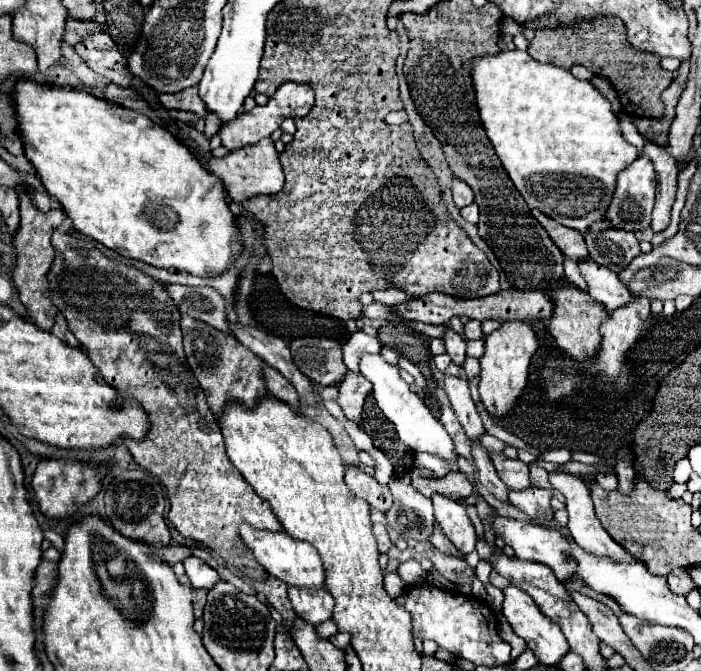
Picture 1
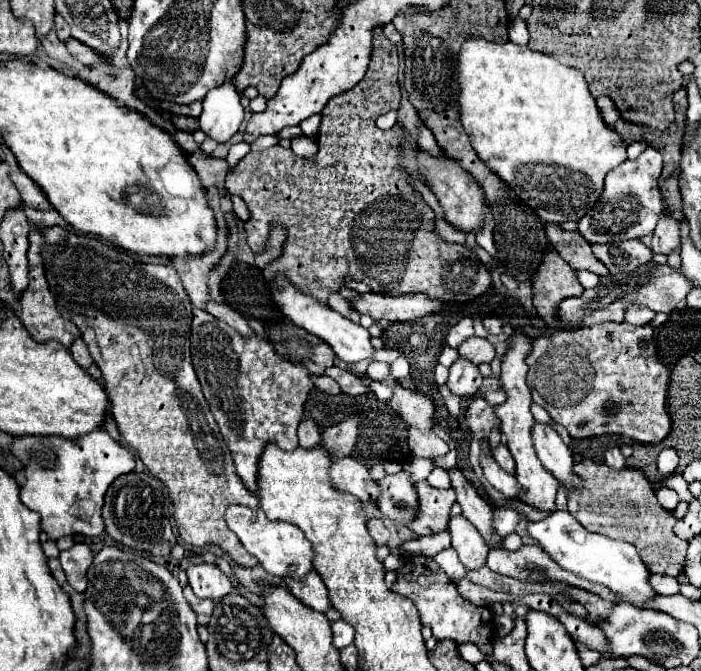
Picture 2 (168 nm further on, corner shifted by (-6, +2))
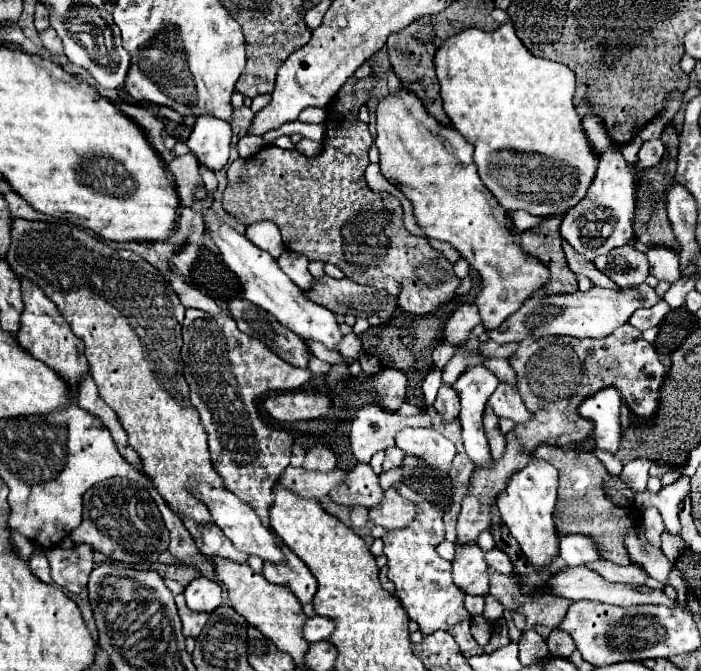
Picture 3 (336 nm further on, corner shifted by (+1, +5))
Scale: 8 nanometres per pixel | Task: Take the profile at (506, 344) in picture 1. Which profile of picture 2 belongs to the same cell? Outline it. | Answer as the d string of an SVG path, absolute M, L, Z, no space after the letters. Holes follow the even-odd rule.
M514 333L508 337L508 347L502 357L502 369L500 369L500 389L506 393L506 401L494 407L494 415L500 421L500 431L508 437L508 449L516 461L516 479L522 485L524 493L518 497L528 505L534 505L542 511L554 511L554 497L558 489L558 481L540 465L540 459L536 457L534 445L532 445L532 425L536 423L532 417L532 393L526 385L526 375L528 375L528 353L532 351L532 341L524 333Z

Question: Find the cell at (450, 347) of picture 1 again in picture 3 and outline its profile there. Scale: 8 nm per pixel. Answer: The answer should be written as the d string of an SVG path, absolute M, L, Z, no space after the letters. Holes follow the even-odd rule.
M441 386L437 400L433 402L433 408L439 416L443 416L445 422L451 422L459 414L459 398L457 392L451 386Z

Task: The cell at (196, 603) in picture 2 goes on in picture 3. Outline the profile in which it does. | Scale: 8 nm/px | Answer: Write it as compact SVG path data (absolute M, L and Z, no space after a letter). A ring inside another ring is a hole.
M177 594L175 596L175 604L177 604L177 610L179 610L179 616L181 616L181 622L183 622L183 634L185 638L197 638L203 630L203 626L207 624L209 616L207 614L201 614L201 612L193 612L187 608L185 604L185 596L183 594Z

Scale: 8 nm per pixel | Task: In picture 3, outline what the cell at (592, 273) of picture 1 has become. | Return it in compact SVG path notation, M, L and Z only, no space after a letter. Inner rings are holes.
M659 300L655 306L651 308L641 308L641 310L635 310L629 318L629 322L639 328L639 330L647 330L647 328L653 328L657 324L663 322L663 318L671 312L669 304L665 300Z

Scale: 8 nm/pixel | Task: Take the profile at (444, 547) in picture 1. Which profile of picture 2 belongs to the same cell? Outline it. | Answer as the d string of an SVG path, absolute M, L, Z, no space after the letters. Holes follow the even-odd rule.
M418 481L416 489L420 497L420 515L408 527L418 535L438 535L446 531L450 509L456 503L456 491L452 487L436 489L428 481Z

